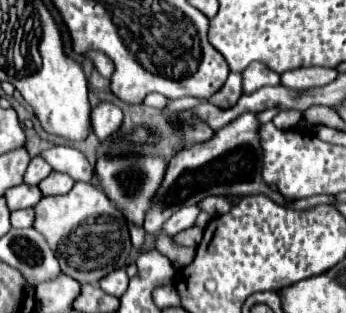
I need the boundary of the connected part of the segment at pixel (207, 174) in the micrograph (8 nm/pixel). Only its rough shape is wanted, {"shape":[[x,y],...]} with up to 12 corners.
{"shape":[[256,113],[178,151],[144,217],[164,221],[208,195],[264,193]]}

